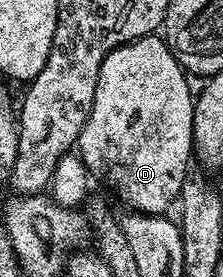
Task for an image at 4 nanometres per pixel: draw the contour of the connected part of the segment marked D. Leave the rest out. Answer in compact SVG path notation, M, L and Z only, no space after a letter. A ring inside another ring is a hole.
M161 35L145 36L131 44L113 48L100 66L96 98L92 110L78 135L76 152L89 171L96 177L103 176L106 184L123 200L127 209L148 216L169 213L170 203L182 195L182 185L188 179L186 163L194 152L194 102L190 84L169 44Z

